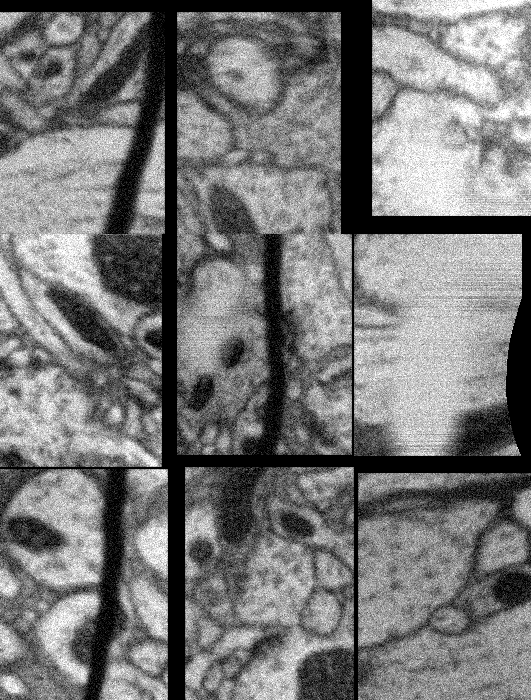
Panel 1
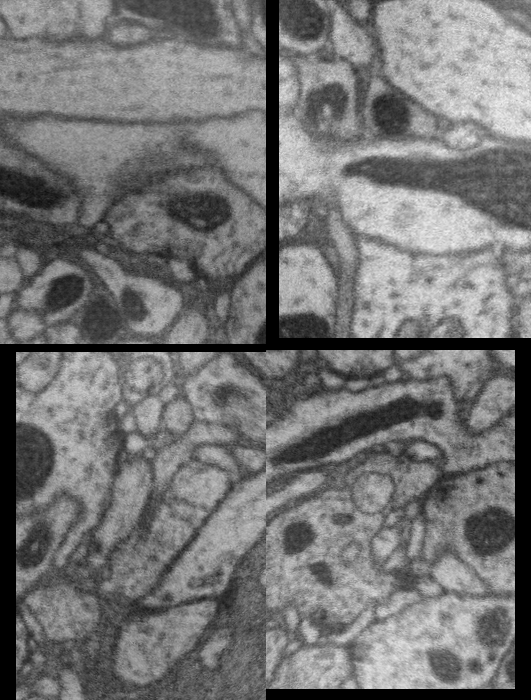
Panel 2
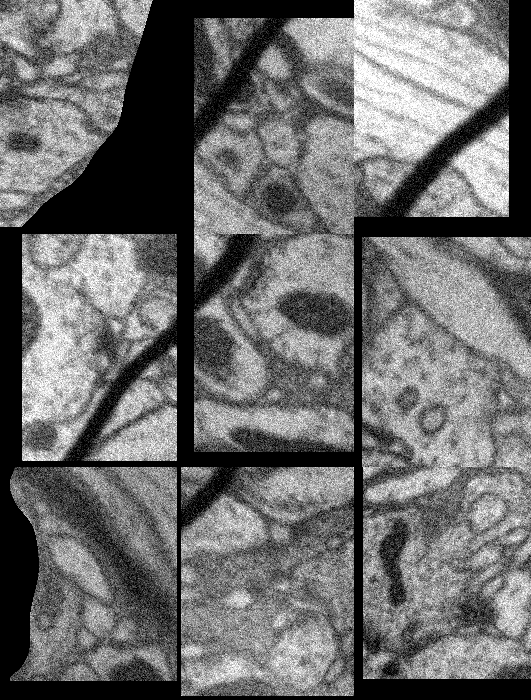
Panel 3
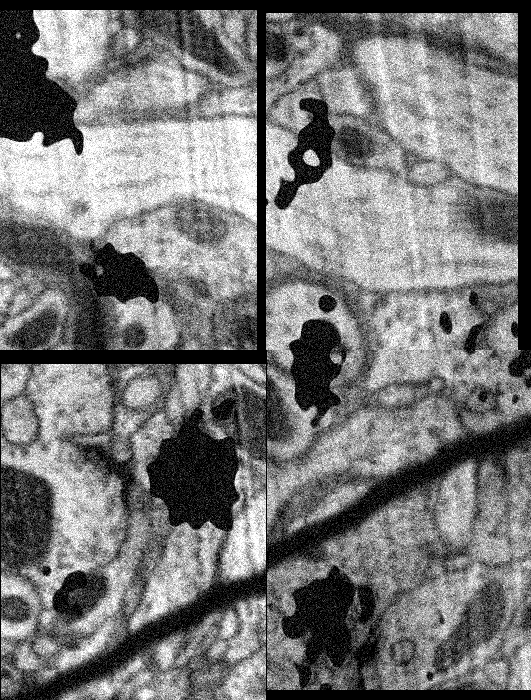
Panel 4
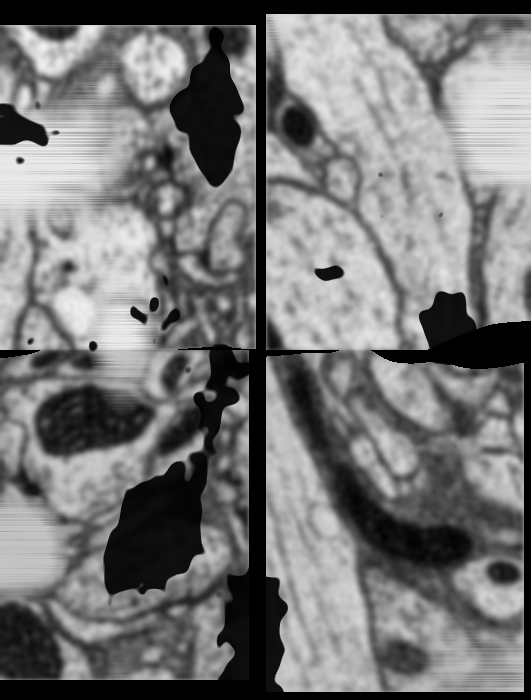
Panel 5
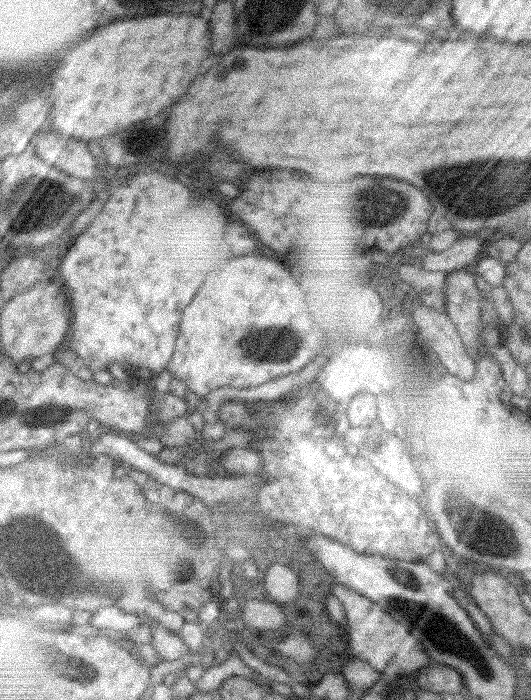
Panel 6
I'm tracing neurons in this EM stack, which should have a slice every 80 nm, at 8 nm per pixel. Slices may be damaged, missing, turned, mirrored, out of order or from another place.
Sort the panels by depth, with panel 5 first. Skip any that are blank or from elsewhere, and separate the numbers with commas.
5, 1, 4, 3, 2, 6

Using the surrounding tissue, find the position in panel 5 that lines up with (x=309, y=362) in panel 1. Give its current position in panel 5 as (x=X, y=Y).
(x=229, y=546)

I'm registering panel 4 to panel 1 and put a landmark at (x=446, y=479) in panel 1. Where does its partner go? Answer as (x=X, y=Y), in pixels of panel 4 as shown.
(x=430, y=25)

